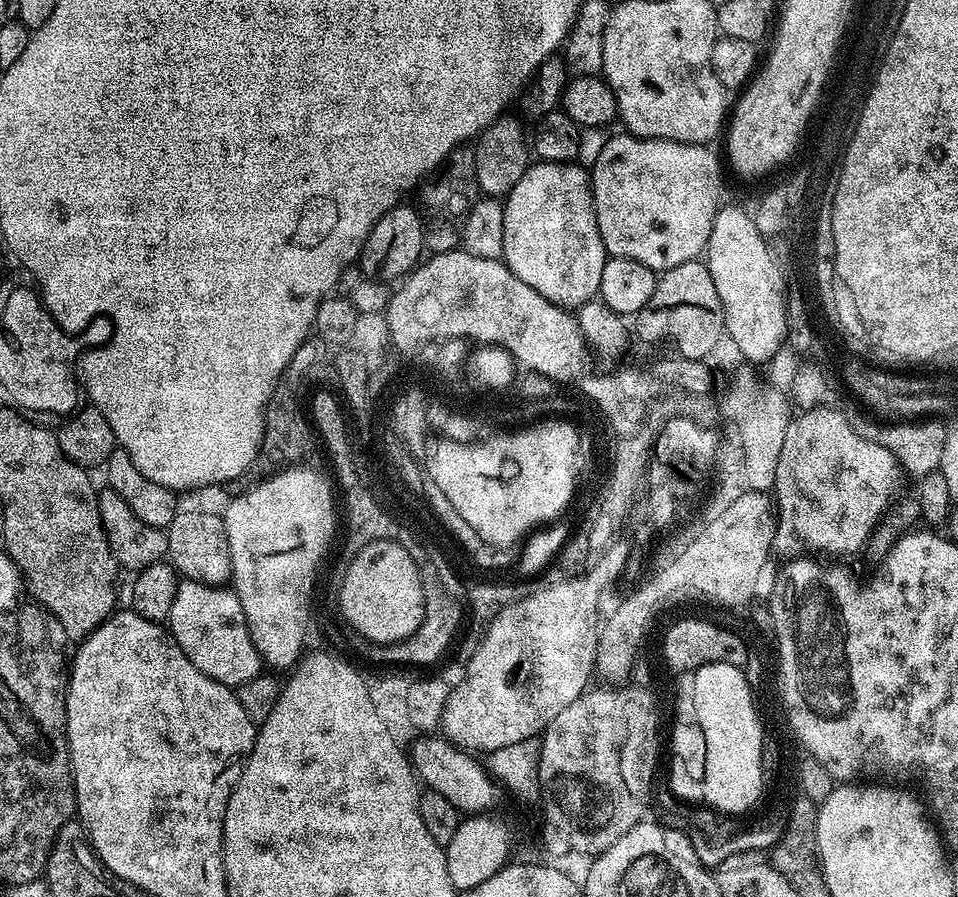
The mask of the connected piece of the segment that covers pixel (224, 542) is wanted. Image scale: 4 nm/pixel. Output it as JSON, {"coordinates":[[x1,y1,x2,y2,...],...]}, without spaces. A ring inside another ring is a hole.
{"coordinates":[[181,509,177,511,174,521,166,531,167,557,183,579,202,582,212,587,223,587,231,581,232,559,228,531,219,513]]}

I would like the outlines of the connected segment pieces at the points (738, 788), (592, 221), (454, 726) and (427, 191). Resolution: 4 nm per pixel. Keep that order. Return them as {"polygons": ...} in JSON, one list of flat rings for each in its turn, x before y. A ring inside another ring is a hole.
{"polygons":[[[714,662,699,668,690,682,696,688,700,724,708,732,707,807,720,814,748,812,762,800,764,730,747,678,739,668]],[[533,163,518,178,518,186,509,190,504,205,504,255,508,269,526,286,538,290,542,298,559,308,578,310,587,300,599,293,602,282,602,266,606,259,604,243,598,234,596,211,592,201,592,177,587,167,579,163]],[[584,584,565,585,565,589,533,597,525,606,509,608,508,612,504,612,504,616,500,616,500,620,496,620,496,628,487,628,480,636,484,645,477,653,476,660,472,660,472,667,462,672,464,681,451,689,445,708,438,719,438,724,444,727,442,729,444,739,455,744,458,748,463,748,465,752,487,754,498,750,501,746,511,746,514,742,522,742,522,738,534,736,534,722,546,722,546,718,551,718,551,720,558,718,558,714,562,714,562,710,566,710,566,706,570,702,574,702,574,698,578,698,586,691,593,679,594,669,598,664,598,659,596,659,598,649,596,646,596,630,592,626,592,616,592,596,588,596,588,588,584,588]],[[457,146,447,158,419,185,418,211,424,224,424,247,429,253,454,252,461,247,466,218,481,195,476,173,476,150]]]}

